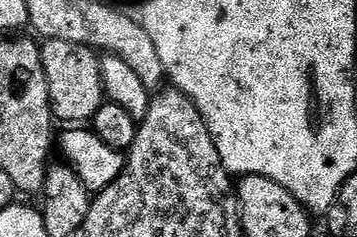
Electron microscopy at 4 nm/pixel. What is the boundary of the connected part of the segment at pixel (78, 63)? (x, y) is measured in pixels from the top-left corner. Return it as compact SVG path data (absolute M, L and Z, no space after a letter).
M48 40L41 46L41 59L54 119L61 121L62 118L69 122L65 124L85 124L92 120L102 102L106 101L98 51L83 44L71 44L67 40Z

